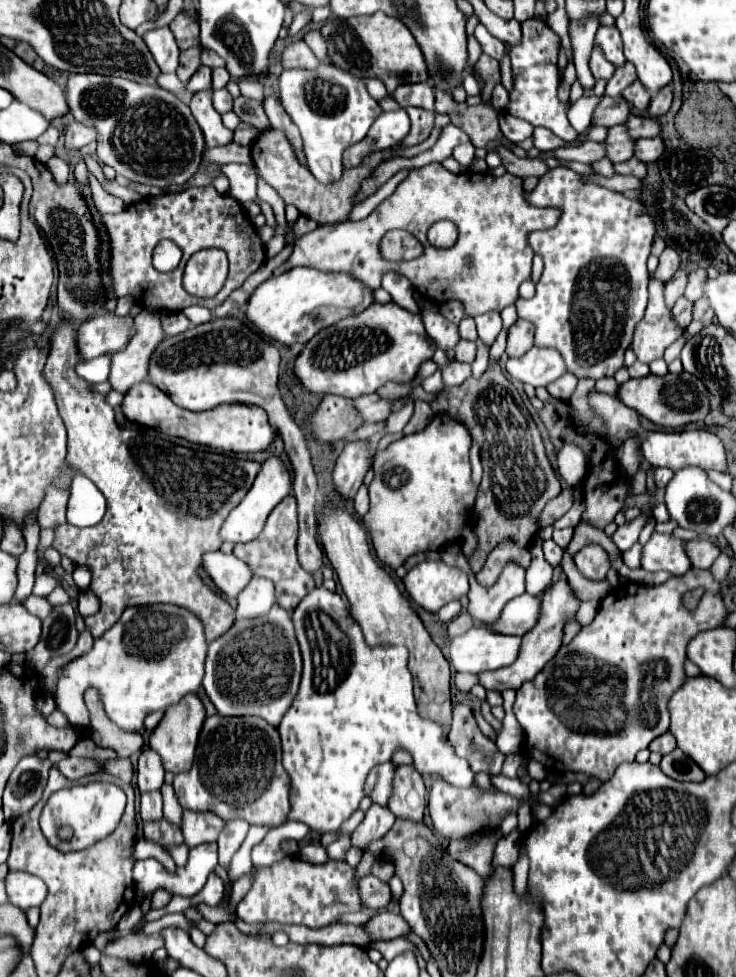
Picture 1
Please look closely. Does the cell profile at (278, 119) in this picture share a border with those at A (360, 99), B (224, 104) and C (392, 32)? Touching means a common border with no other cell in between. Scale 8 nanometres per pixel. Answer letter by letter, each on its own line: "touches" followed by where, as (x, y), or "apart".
A: touches (296, 127)
B: apart
C: apart

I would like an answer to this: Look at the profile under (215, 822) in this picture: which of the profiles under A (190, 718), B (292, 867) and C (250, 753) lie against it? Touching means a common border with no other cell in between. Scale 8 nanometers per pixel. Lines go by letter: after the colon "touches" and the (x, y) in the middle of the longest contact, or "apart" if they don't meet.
A: apart
B: apart
C: touches (202, 811)

